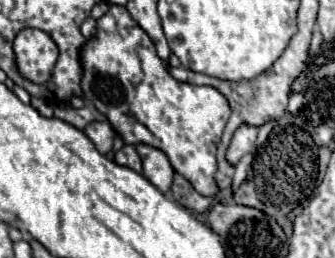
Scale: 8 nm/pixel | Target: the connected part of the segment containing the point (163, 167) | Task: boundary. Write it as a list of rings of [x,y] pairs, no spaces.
[[[137,145],[137,153],[141,155],[141,161],[143,161],[143,175],[161,193],[167,193],[171,189],[173,175],[175,175],[167,155],[155,147],[149,147],[149,145]]]

